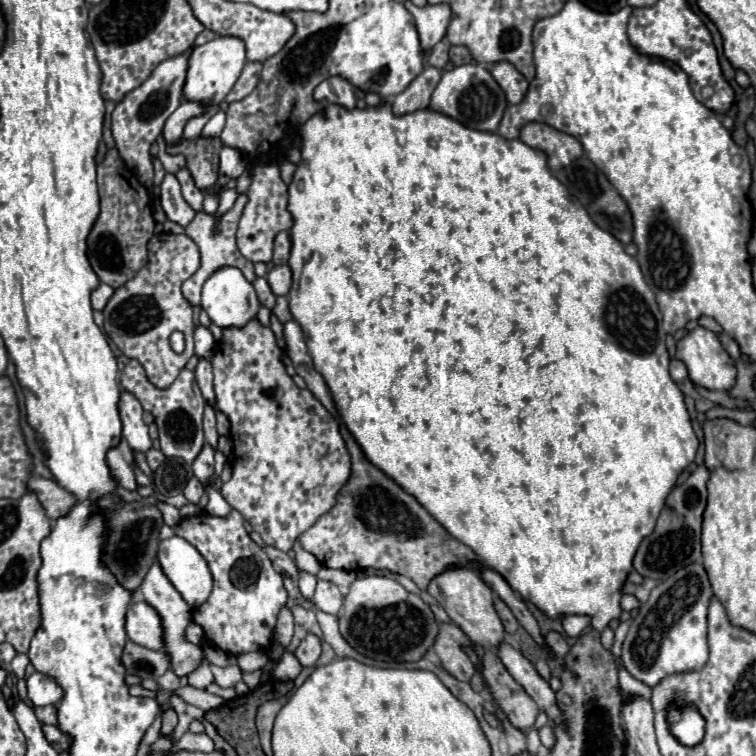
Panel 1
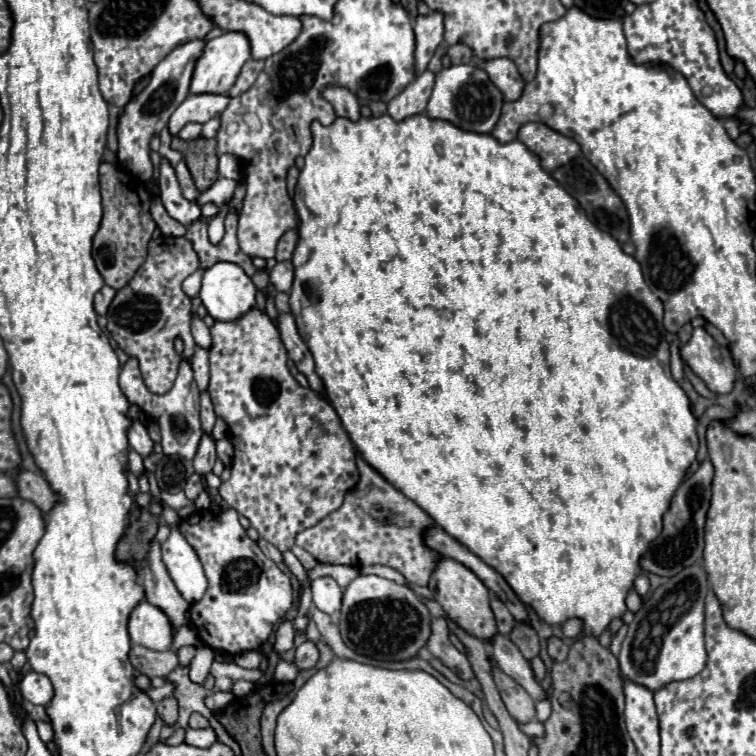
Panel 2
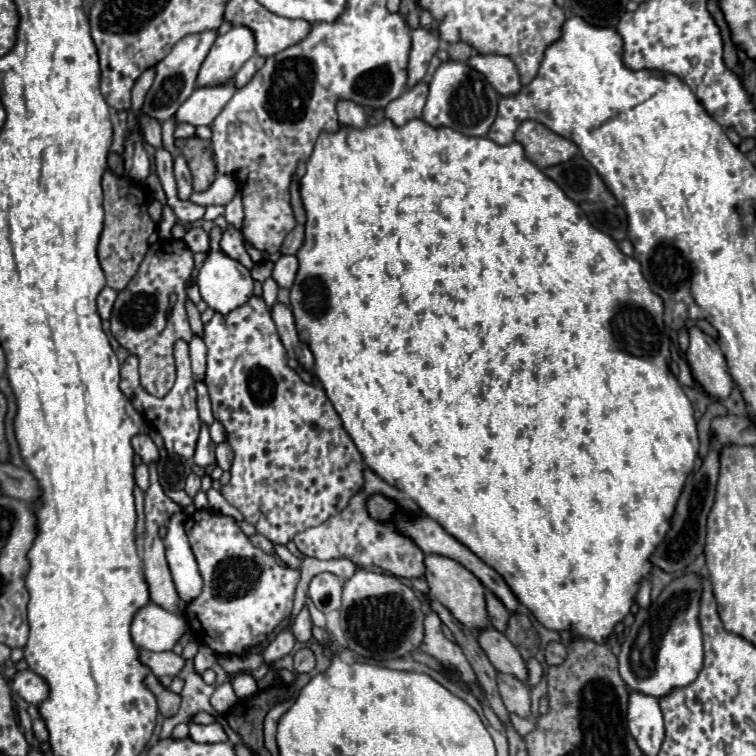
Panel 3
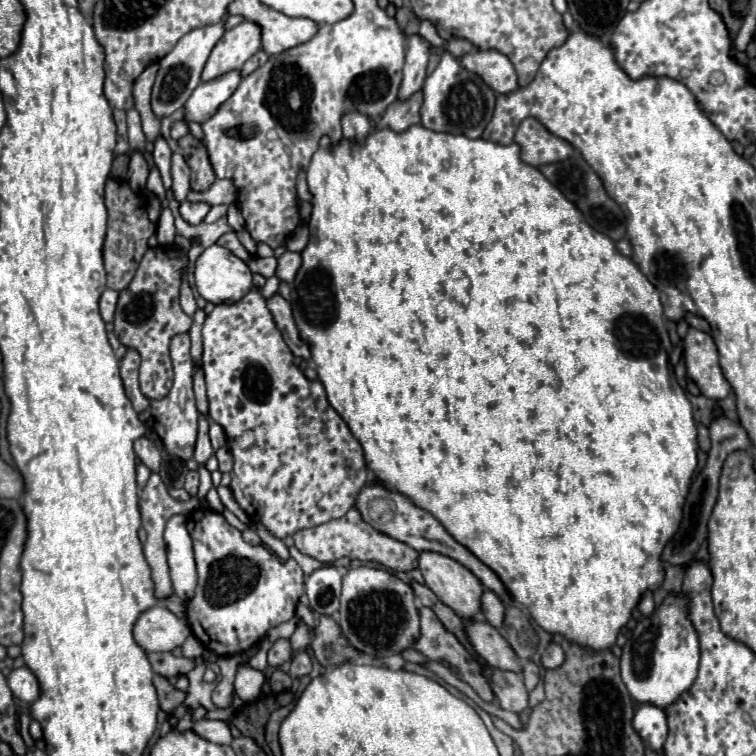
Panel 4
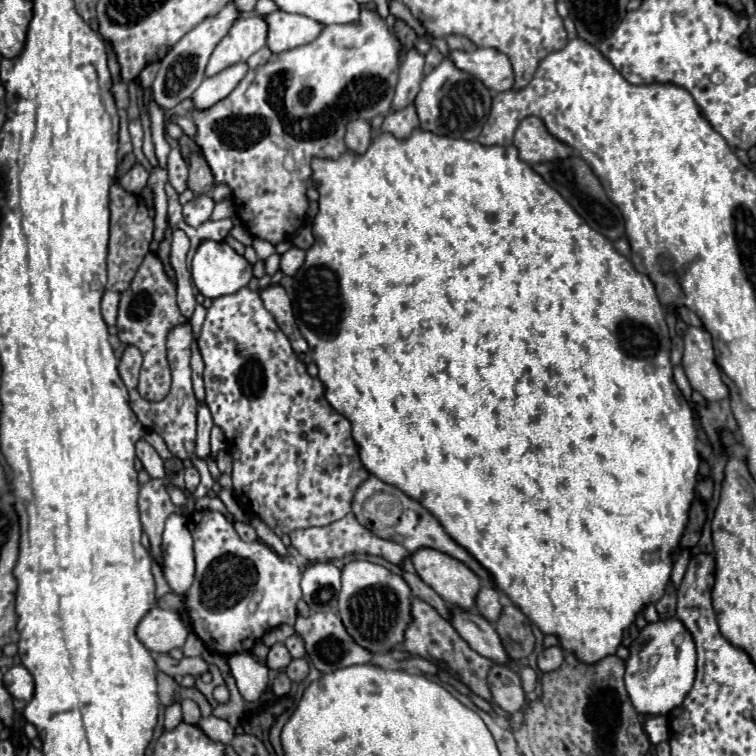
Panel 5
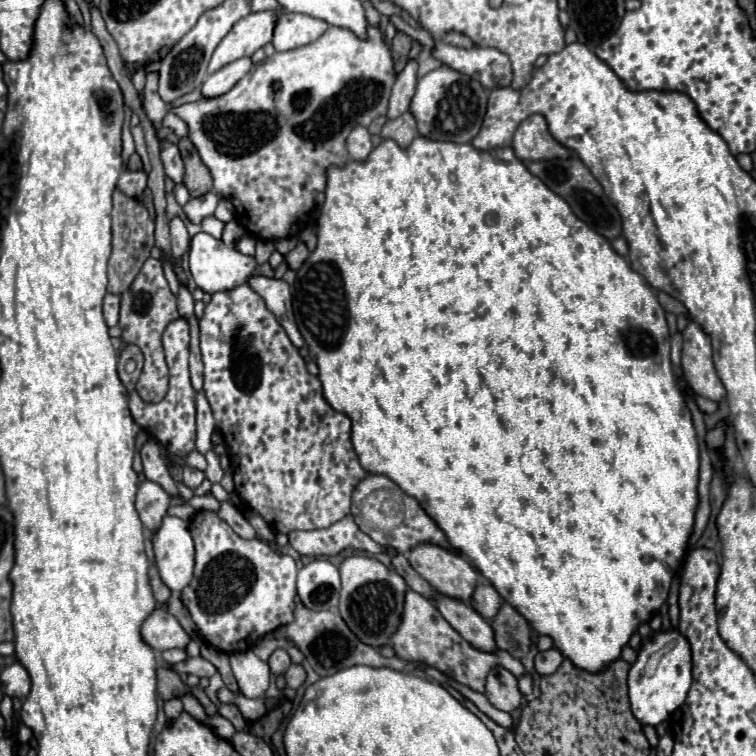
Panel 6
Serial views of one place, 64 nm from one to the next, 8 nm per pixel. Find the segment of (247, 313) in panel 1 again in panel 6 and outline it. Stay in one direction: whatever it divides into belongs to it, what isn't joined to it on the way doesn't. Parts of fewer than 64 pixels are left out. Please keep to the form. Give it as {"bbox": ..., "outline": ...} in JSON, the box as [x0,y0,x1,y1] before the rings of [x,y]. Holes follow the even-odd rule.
{"bbox":[190,232,256,294],"outline":[[[202,232],[196,234],[190,242],[190,272],[200,290],[208,294],[216,294],[242,286],[256,272],[256,260],[252,256],[240,254],[236,248],[226,246],[222,240],[216,240],[210,234]]]}

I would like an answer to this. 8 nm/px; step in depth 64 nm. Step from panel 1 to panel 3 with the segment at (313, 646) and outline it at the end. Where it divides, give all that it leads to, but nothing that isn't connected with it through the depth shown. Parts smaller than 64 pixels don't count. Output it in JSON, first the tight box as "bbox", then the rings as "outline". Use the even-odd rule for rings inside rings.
{"bbox":[294,646,316,674],"outline":[[[304,646],[300,648],[296,654],[294,654],[294,672],[300,674],[300,672],[310,672],[312,668],[316,666],[316,658],[314,658],[314,652]]]}

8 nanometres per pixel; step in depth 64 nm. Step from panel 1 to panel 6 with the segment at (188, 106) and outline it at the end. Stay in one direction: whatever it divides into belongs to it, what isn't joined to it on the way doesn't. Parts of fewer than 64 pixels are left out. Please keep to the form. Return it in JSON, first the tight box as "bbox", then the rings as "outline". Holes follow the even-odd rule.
{"bbox":[200,58,252,98],"outline":[[[240,58],[240,60],[236,60],[228,66],[224,66],[222,70],[210,74],[200,88],[202,98],[218,98],[218,96],[226,94],[228,90],[232,90],[232,86],[242,76],[246,76],[250,72],[250,68],[252,68],[252,60],[250,58]]]}

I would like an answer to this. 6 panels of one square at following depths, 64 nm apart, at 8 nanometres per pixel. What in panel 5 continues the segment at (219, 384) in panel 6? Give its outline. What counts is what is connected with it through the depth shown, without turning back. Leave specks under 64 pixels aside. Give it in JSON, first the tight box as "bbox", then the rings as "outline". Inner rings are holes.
{"bbox":[198,288,370,536],"outline":[[[242,288],[240,292],[232,294],[232,296],[220,296],[212,302],[212,306],[208,308],[208,314],[206,314],[206,320],[202,324],[202,334],[198,338],[198,348],[200,348],[200,354],[204,358],[204,384],[206,384],[206,404],[210,408],[210,414],[212,414],[212,420],[216,426],[222,428],[224,436],[228,438],[226,440],[226,450],[232,454],[232,460],[234,460],[234,470],[232,470],[232,484],[234,484],[234,494],[236,498],[240,500],[240,504],[252,514],[252,516],[258,516],[260,520],[264,520],[274,534],[278,536],[284,536],[284,534],[290,534],[292,530],[298,530],[298,528],[312,528],[312,526],[326,526],[326,524],[332,524],[340,518],[344,518],[348,512],[350,512],[350,506],[352,506],[352,498],[358,490],[358,486],[370,476],[368,470],[362,466],[360,462],[360,456],[358,456],[358,444],[354,442],[352,438],[352,432],[350,432],[350,422],[338,414],[330,404],[328,400],[324,398],[324,384],[318,380],[318,378],[312,378],[308,376],[306,372],[306,366],[298,360],[298,356],[294,354],[288,338],[284,336],[284,332],[278,328],[274,316],[264,308],[262,304],[262,298],[258,292],[252,292],[250,288]]]}

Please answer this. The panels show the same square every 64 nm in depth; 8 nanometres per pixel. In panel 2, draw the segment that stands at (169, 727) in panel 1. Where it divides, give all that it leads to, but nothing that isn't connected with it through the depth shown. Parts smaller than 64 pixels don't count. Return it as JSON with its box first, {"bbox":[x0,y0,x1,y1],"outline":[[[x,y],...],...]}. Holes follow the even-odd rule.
{"bbox":[158,698,178,726],"outline":[[[166,698],[158,704],[158,716],[164,720],[166,726],[174,726],[178,720],[178,704],[174,698]]]}

